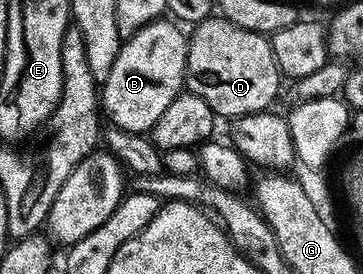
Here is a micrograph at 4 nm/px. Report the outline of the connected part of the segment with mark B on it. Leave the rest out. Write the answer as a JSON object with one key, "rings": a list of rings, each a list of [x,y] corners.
{"rings":[[[158,20],[138,30],[132,38],[122,45],[119,60],[115,60],[115,68],[111,68],[111,76],[103,84],[103,110],[114,127],[128,133],[148,135],[155,124],[159,124],[159,116],[171,108],[171,104],[186,89],[185,68],[189,55],[189,38],[176,21]]]}

